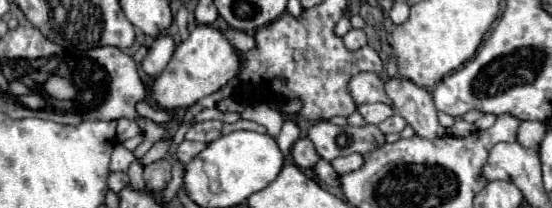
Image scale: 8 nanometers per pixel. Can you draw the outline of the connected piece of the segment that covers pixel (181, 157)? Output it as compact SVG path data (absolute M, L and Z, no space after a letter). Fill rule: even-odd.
M182 141L174 153L174 157L180 163L188 163L190 159L194 159L194 155L198 155L198 151L202 151L206 145L204 143L196 143L196 141Z

